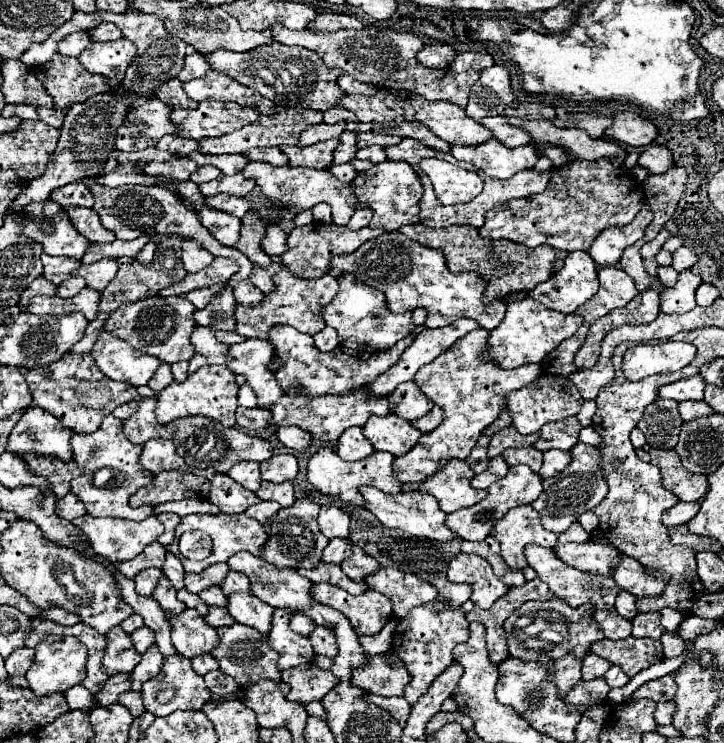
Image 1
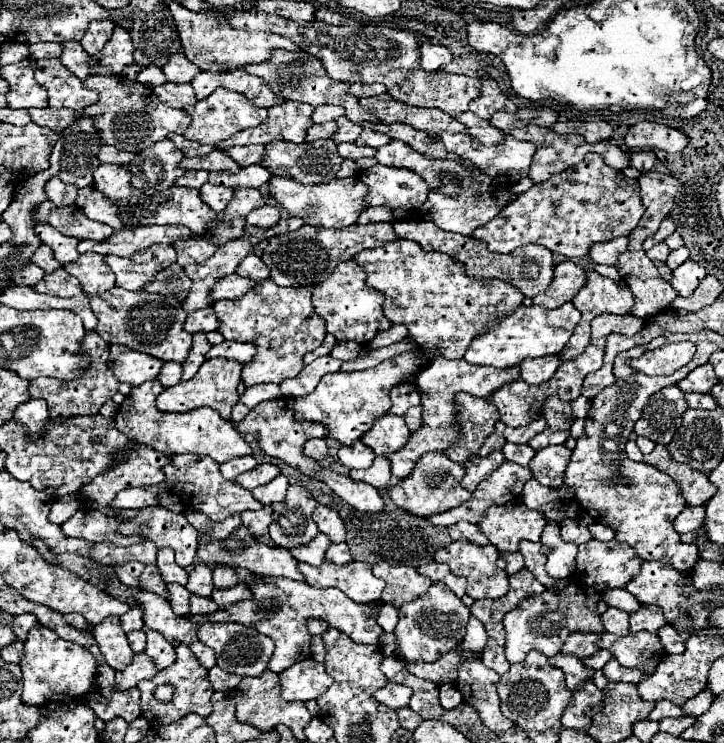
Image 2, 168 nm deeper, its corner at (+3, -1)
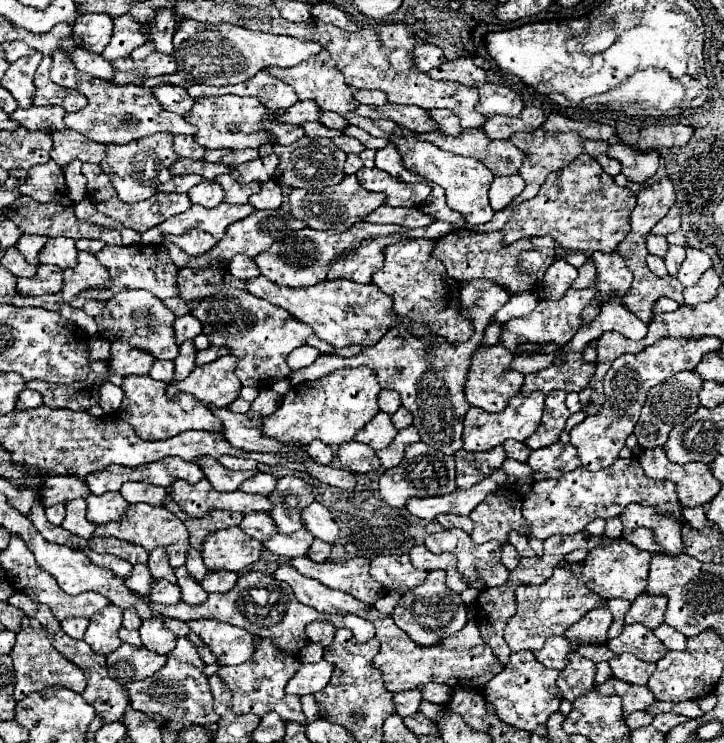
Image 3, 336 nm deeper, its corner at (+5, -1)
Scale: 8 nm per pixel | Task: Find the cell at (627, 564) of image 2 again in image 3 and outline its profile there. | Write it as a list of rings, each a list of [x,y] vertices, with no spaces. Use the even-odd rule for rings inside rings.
[[[614,541],[612,545],[606,547],[596,547],[588,553],[584,561],[584,571],[582,579],[588,589],[598,593],[602,599],[628,599],[634,601],[636,595],[640,595],[646,589],[648,583],[648,563],[650,563],[652,553],[640,551],[634,545],[628,545],[626,541]]]

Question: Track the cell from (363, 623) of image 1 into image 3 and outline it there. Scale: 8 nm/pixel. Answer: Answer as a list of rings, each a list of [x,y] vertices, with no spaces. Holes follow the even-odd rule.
[[[258,571],[242,573],[238,577],[238,583],[234,585],[234,589],[230,589],[228,593],[212,593],[200,605],[188,605],[184,601],[178,601],[176,605],[156,605],[148,597],[144,597],[144,601],[148,601],[148,605],[152,605],[152,611],[156,615],[164,615],[170,619],[192,621],[192,619],[206,619],[208,617],[208,619],[218,619],[218,621],[226,621],[226,623],[232,623],[236,627],[242,627],[248,633],[252,633],[254,637],[274,637],[276,645],[280,645],[280,649],[286,653],[298,653],[304,647],[304,643],[306,643],[304,627],[316,619],[330,619],[336,627],[352,629],[356,641],[368,641],[374,637],[374,625],[370,621],[356,617],[356,615],[318,613],[316,609],[306,607],[300,601],[296,601],[296,595],[292,593],[290,585],[284,585],[282,581],[276,581],[274,577],[258,573]]]

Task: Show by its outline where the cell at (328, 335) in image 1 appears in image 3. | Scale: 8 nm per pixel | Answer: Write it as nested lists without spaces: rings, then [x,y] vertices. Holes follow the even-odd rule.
[[[302,345],[302,347],[294,349],[294,351],[288,355],[288,367],[290,367],[290,371],[298,371],[298,369],[302,369],[302,367],[312,365],[318,355],[320,355],[318,349],[308,347],[308,345]]]

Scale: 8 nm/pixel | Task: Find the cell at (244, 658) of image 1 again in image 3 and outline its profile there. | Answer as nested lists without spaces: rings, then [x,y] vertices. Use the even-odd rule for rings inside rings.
[[[216,619],[188,621],[188,627],[212,649],[220,665],[240,665],[254,655],[254,637],[240,627]]]

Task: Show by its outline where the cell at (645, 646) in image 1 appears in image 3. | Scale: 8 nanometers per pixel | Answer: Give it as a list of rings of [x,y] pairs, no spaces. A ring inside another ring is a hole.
[[[640,623],[626,625],[622,629],[622,633],[616,639],[608,641],[606,645],[616,655],[632,653],[642,661],[658,661],[668,651],[668,649],[664,649],[664,643],[658,641],[656,635],[648,627],[644,627]]]

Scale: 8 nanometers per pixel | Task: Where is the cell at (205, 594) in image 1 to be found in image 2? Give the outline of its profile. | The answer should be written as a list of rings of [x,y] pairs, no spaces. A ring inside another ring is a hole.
[[[198,563],[190,571],[190,579],[186,583],[186,589],[190,593],[194,593],[194,595],[210,597],[210,593],[214,591],[214,585],[212,585],[212,567],[204,565],[204,563]]]

